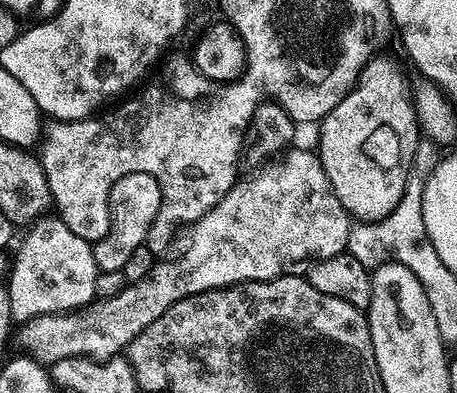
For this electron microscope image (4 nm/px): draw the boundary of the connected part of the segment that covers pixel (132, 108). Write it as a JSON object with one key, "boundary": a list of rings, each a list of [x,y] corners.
{"boundary":[[[170,53],[164,59],[164,66],[161,74],[153,82],[149,83],[145,91],[142,92],[138,98],[124,99],[125,107],[122,110],[114,112],[110,118],[97,118],[98,116],[90,116],[88,118],[81,118],[77,122],[59,122],[56,120],[49,120],[44,123],[43,133],[39,139],[39,157],[41,160],[41,167],[47,176],[47,184],[49,185],[49,197],[52,205],[55,207],[56,217],[63,220],[63,224],[67,224],[67,228],[71,228],[71,232],[75,232],[75,236],[83,236],[83,240],[87,240],[90,244],[98,242],[100,238],[107,232],[109,227],[109,193],[114,184],[117,183],[123,176],[127,176],[131,172],[147,172],[151,176],[155,176],[155,180],[161,189],[161,207],[153,221],[153,227],[149,230],[147,245],[150,252],[154,256],[161,256],[165,249],[169,246],[169,241],[173,238],[173,226],[177,226],[180,222],[184,224],[192,224],[207,213],[213,206],[219,204],[219,200],[223,200],[223,196],[227,196],[227,192],[238,181],[237,162],[239,166],[239,159],[241,158],[241,148],[245,144],[245,130],[249,126],[249,121],[253,115],[253,108],[255,99],[251,92],[241,90],[240,84],[236,82],[213,82],[207,76],[203,76],[197,70],[192,59],[185,53],[173,54]]]}

